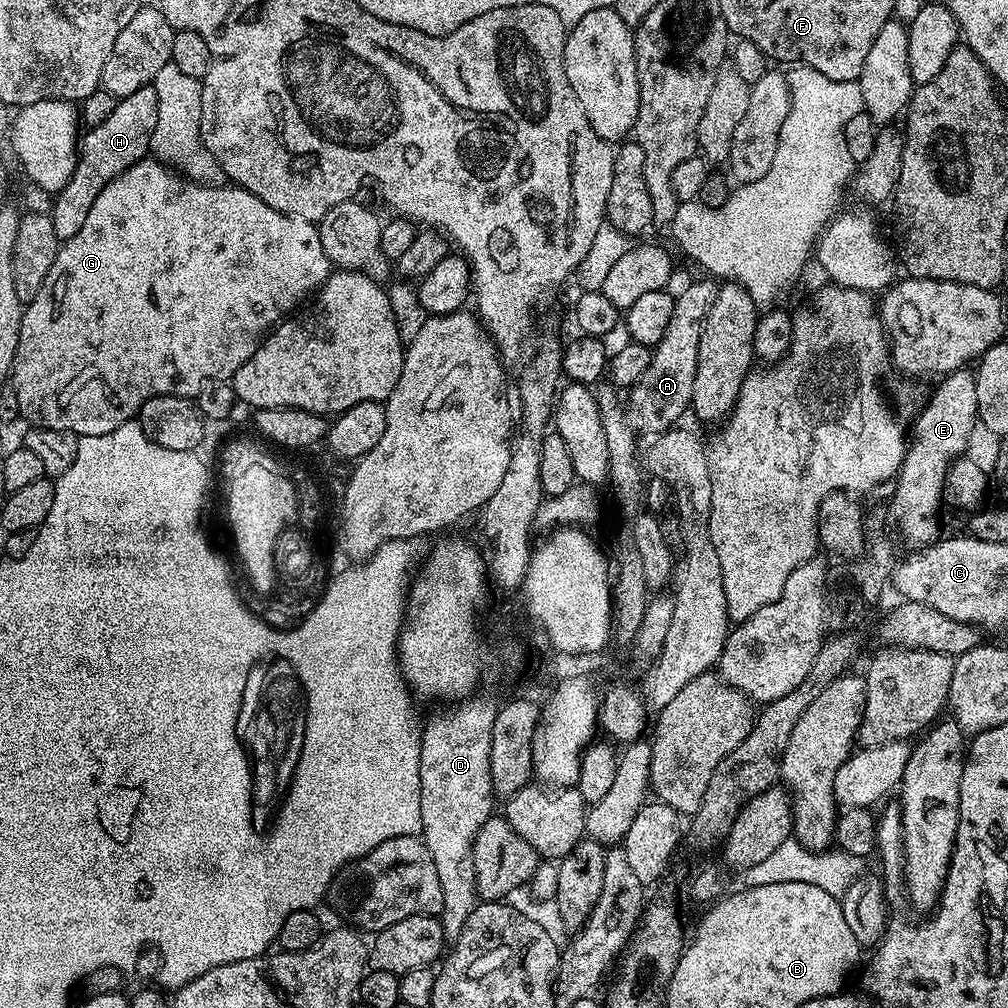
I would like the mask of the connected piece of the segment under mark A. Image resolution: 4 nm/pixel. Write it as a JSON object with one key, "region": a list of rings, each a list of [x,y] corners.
{"region":[[[703,278],[692,283],[681,293],[678,292],[674,304],[674,314],[670,318],[670,326],[666,326],[666,334],[654,346],[650,366],[646,366],[646,374],[642,374],[639,384],[630,390],[632,408],[630,412],[638,421],[641,433],[659,434],[679,425],[684,411],[689,411],[694,394],[694,378],[698,370],[698,342],[702,338],[702,326],[706,322],[706,314],[713,302],[716,286],[713,281]]]}

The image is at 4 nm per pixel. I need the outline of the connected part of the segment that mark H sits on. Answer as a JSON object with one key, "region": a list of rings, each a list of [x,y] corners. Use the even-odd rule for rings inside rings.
{"region":[[[152,87],[134,90],[134,94],[119,97],[110,113],[110,118],[102,126],[87,129],[79,137],[76,165],[64,189],[55,193],[52,201],[51,218],[54,234],[61,242],[74,238],[78,229],[86,223],[86,214],[94,206],[94,201],[118,174],[130,170],[140,160],[149,155],[154,134],[154,122],[158,122],[158,94]]]}

